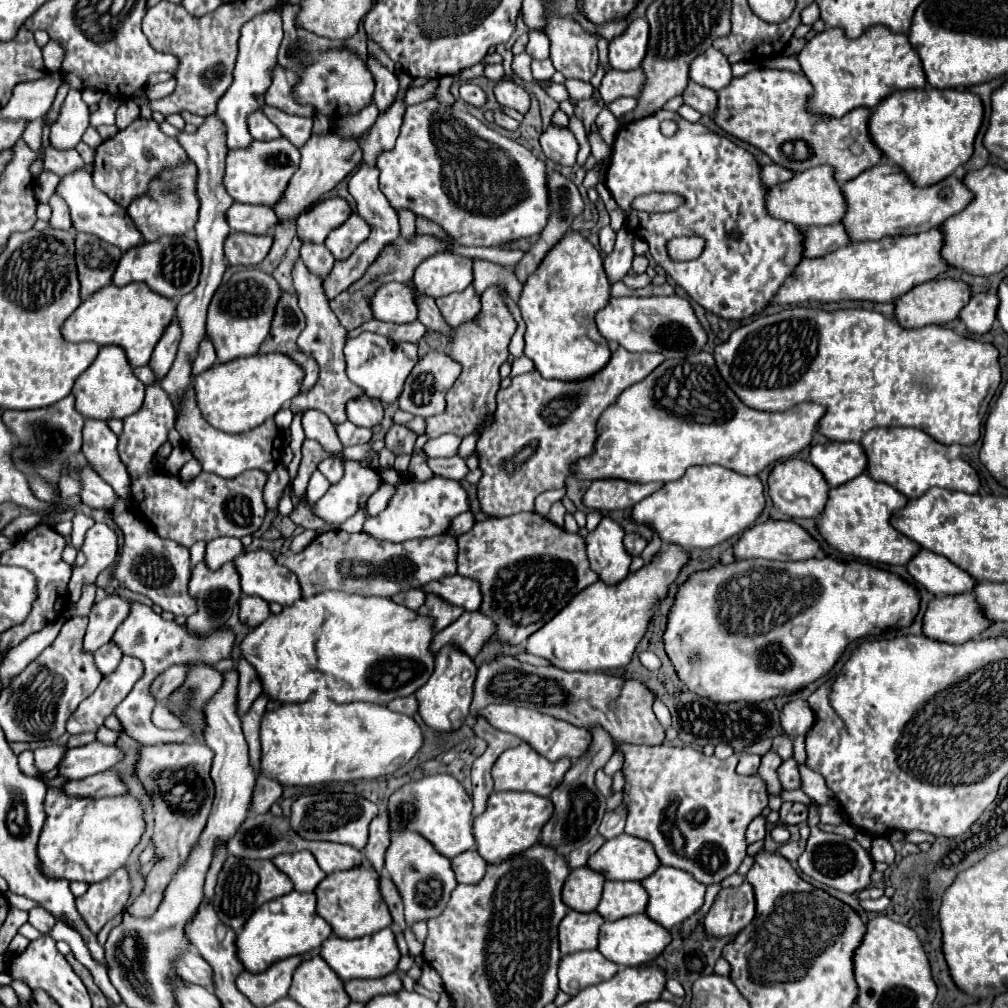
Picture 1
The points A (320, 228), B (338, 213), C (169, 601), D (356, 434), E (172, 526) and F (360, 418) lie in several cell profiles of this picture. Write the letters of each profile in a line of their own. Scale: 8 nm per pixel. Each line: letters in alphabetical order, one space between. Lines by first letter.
A B
C
D
E
F

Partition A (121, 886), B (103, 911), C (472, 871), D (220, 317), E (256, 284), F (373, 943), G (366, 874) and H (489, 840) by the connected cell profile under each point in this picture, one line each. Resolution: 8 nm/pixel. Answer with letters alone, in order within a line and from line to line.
A B
C
D E
F
G
H

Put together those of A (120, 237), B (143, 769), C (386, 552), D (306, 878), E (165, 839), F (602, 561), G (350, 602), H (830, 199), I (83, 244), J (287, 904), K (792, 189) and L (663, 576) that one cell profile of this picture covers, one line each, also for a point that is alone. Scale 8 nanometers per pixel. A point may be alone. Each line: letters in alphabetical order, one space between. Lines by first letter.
A
B E
C
D
F
G
H K
I
J
L

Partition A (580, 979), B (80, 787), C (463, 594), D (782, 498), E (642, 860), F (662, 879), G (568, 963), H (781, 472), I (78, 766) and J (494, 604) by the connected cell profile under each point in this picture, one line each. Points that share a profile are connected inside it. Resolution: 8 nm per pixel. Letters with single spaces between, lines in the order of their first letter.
A G
B
C
D H
E
F
I
J

